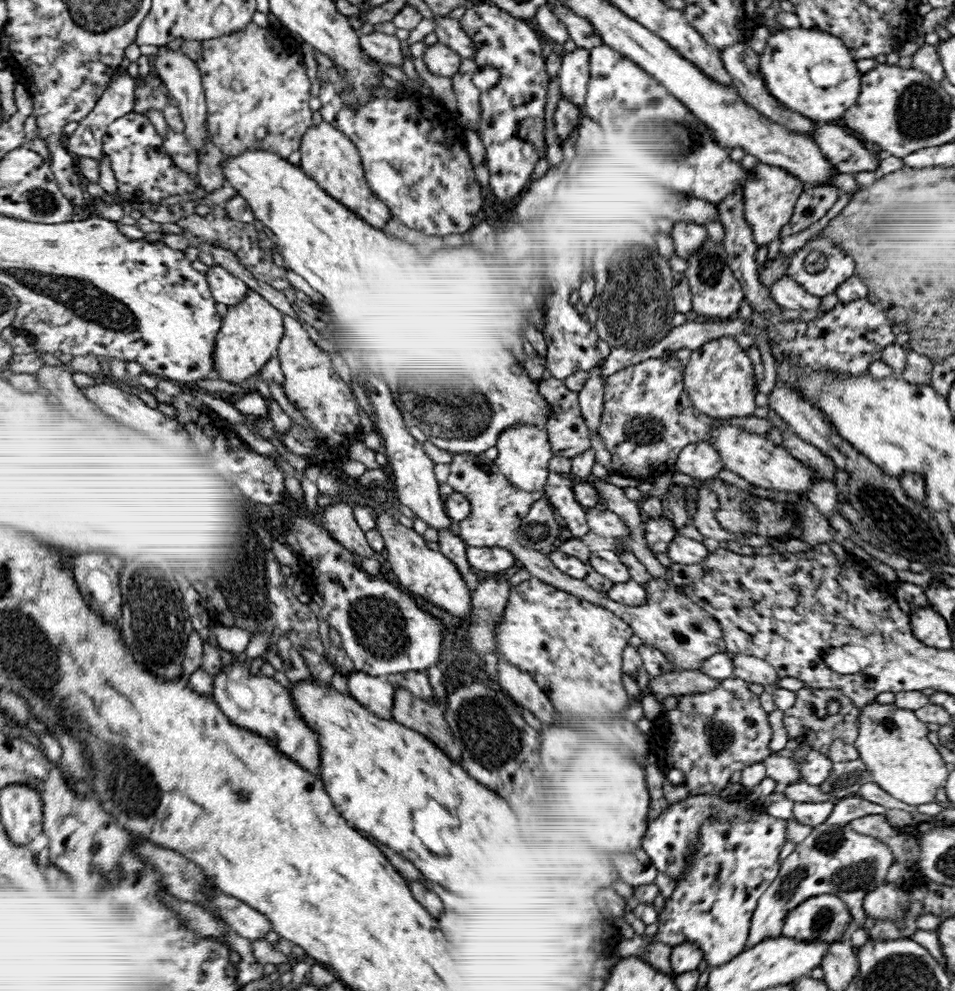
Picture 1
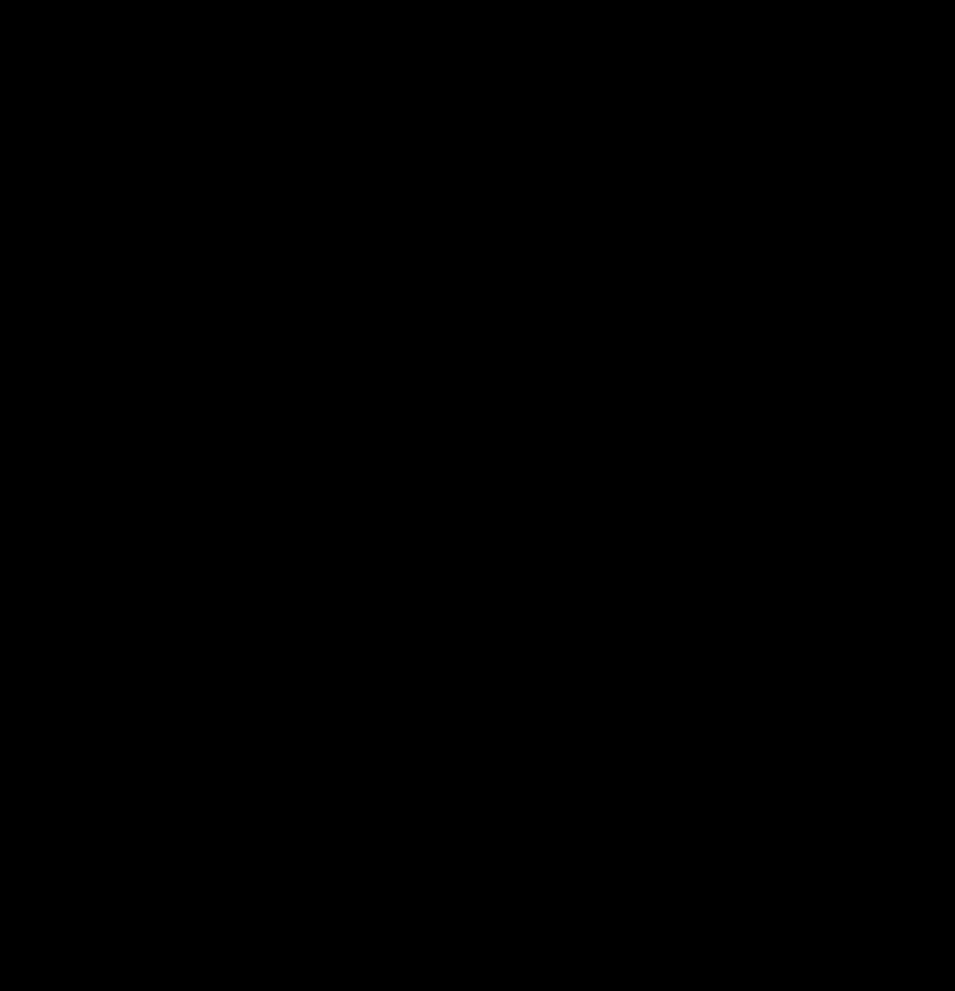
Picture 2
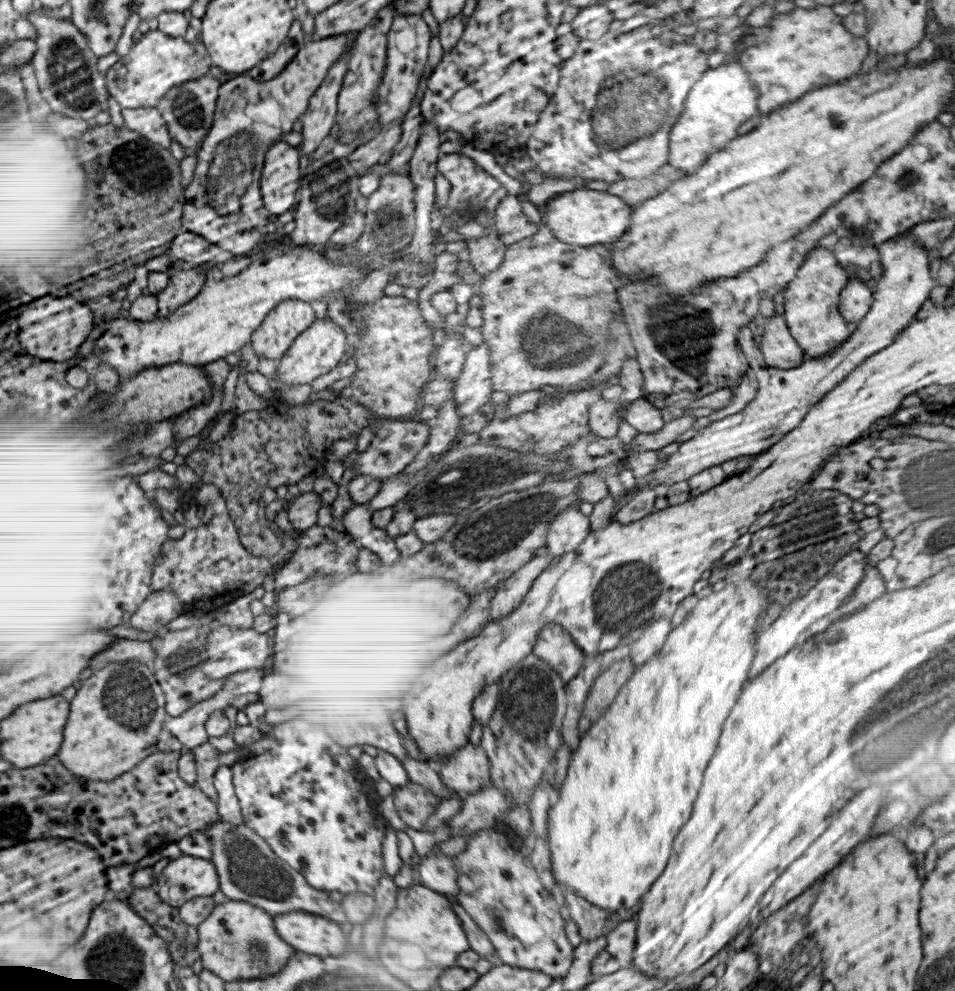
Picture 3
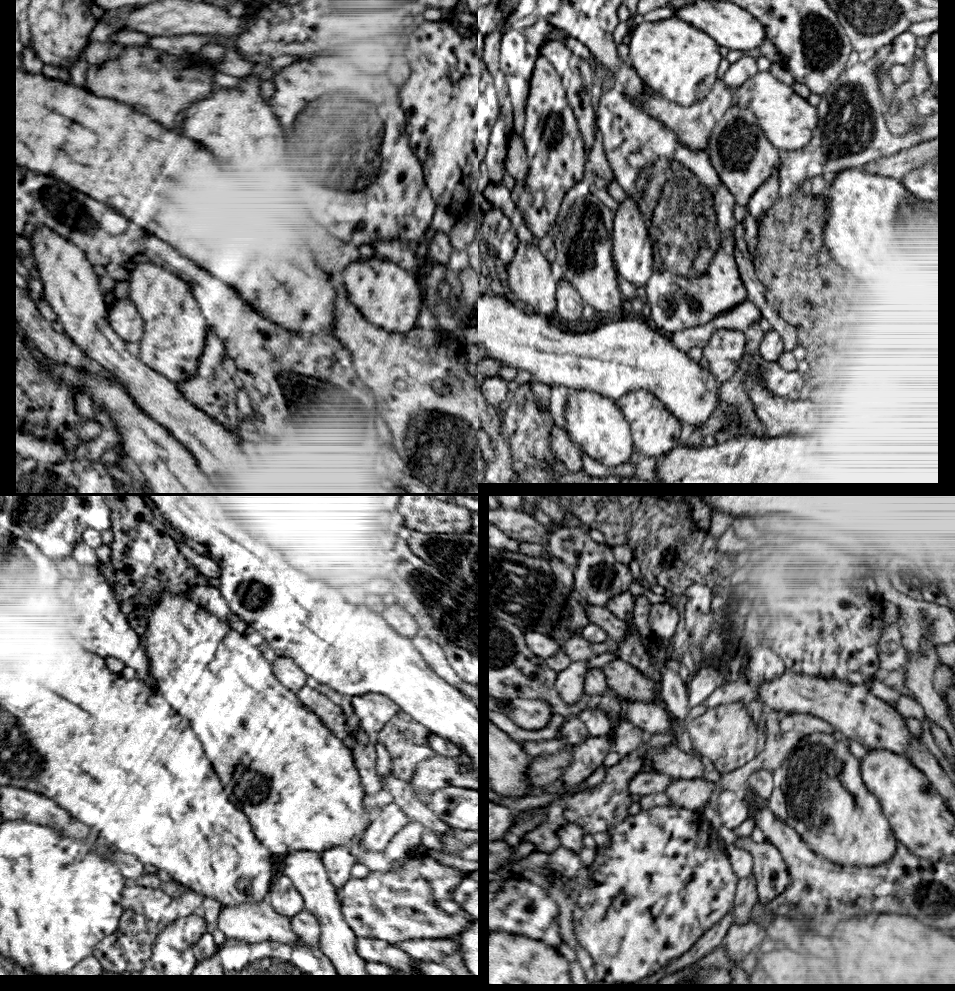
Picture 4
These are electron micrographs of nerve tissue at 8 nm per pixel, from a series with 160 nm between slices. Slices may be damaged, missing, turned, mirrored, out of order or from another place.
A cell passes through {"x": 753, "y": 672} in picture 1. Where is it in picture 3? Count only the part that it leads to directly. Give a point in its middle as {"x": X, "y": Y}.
{"x": 300, "y": 601}

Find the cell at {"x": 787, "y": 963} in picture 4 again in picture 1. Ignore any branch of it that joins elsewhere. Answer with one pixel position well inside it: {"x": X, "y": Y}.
{"x": 818, "y": 918}

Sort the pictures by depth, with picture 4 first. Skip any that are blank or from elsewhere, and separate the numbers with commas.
4, 3, 1

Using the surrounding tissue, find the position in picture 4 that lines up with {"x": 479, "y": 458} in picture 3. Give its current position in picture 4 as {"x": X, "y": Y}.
{"x": 508, "y": 571}

